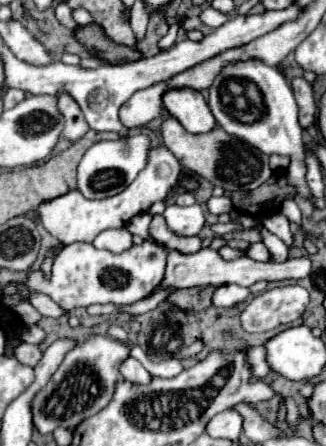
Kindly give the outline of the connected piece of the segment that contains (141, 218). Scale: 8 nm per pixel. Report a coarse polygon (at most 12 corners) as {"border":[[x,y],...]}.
{"border":[[141,213],[133,217],[126,228],[132,235],[150,239],[152,216]]}

